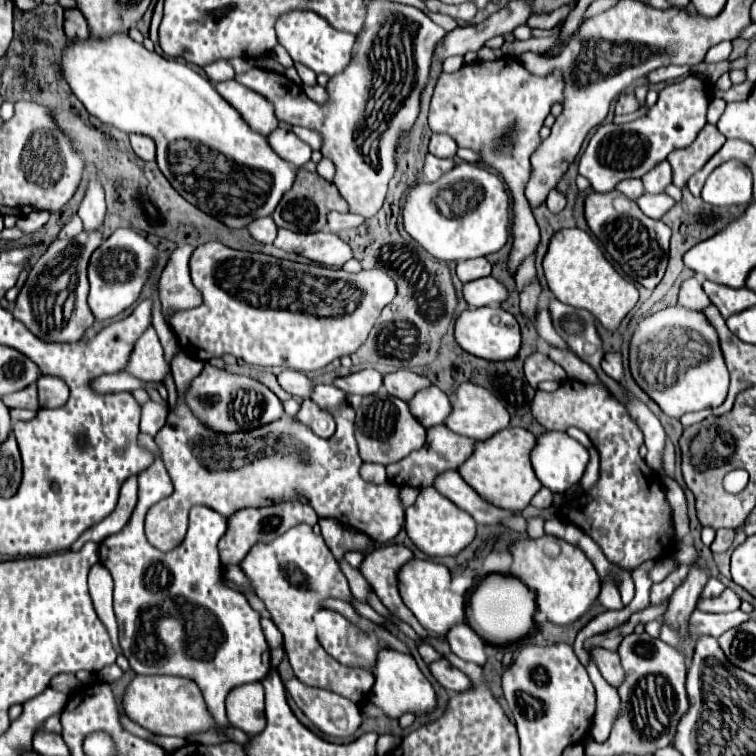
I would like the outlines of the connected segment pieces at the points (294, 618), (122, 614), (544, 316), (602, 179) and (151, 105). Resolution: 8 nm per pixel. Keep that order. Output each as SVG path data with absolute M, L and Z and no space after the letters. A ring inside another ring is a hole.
M297 525L269 545L257 545L257 549L251 549L249 557L245 557L241 563L241 569L255 585L259 599L263 599L271 619L283 633L283 647L299 681L311 687L333 691L353 703L363 703L363 699L369 697L375 681L373 673L369 669L349 667L333 659L319 643L313 627L313 613L323 609L321 601L331 597L347 603L353 601L347 577L343 575L339 561L333 557L323 537L313 535L309 525Z
M139 433L139 447L147 449L155 457L155 461L149 469L139 473L137 507L135 507L131 519L127 521L127 525L119 533L107 537L99 547L99 559L109 569L114 581L113 608L117 615L117 623L119 623L121 649L123 649L123 655L127 657L131 669L139 675L165 673L165 675L179 675L179 677L193 679L201 687L201 691L205 695L205 703L209 705L209 711L213 711L213 719L219 725L227 725L229 721L225 717L223 707L225 707L225 697L229 695L229 691L235 689L237 685L259 681L271 669L269 645L267 645L263 629L259 625L259 613L251 609L251 605L243 593L239 593L235 589L221 589L221 585L217 585L217 577L221 577L221 561L217 555L217 541L227 531L227 519L223 515L219 515L217 511L203 507L203 505L193 507L189 513L187 535L185 535L183 543L177 545L173 551L163 553L147 541L145 529L143 529L145 513L149 511L149 507L153 507L155 503L159 503L161 499L165 499L173 493L173 483L165 469L163 459L161 459L161 451L155 443L155 437L151 437L147 433Z
M539 307L537 309L537 317L535 317L535 329L539 333L539 337L543 337L547 343L555 345L555 347L567 347L561 337L555 333L553 325L551 325L551 317L549 317L549 311L545 307Z
M687 75L679 83L671 83L659 91L657 103L639 119L623 125L601 125L591 137L587 149L579 159L579 173L591 181L593 191L613 191L617 183L643 177L649 169L657 167L675 149L683 149L693 143L697 133L707 123L707 107L711 103L709 85L697 75Z
M91 37L89 41L69 41L63 59L63 75L77 99L97 119L107 121L125 133L143 133L151 137L156 145L157 165L177 193L233 229L247 227L253 217L271 215L281 197L295 183L297 167L281 159L271 149L267 137L253 131L239 111L215 91L209 79L177 59L149 53L131 37L111 37L105 41Z

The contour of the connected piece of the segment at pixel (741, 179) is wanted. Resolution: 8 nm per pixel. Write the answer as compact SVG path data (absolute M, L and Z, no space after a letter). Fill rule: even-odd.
M727 161L709 175L701 197L709 205L749 205L753 201L753 177L741 161Z

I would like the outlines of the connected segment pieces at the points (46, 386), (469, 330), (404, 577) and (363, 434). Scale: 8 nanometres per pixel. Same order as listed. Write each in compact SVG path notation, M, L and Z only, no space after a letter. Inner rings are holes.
M41 375L37 381L37 389L39 389L39 405L43 409L61 407L69 397L69 387L61 377Z
M479 307L463 311L455 323L455 339L467 353L487 361L509 361L517 357L521 349L519 323L511 313L503 311L501 307Z
M413 559L399 573L399 593L405 601L405 605L417 617L417 621L429 633L437 633L437 635L445 637L451 631L451 627L465 621L465 597L451 591L451 577L449 577L449 569L445 565Z
M377 393L373 397L365 397L361 407L357 409L357 443L359 455L365 463L381 463L389 465L407 457L411 451L421 449L427 439L427 429L413 417L409 405L393 395Z

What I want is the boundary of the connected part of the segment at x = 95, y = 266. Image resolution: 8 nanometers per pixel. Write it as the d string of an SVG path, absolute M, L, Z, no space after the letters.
M121 227L117 229L105 243L101 243L89 261L89 307L95 315L95 319L109 319L119 313L123 313L141 293L143 283L149 277L149 269L153 265L155 247L135 229Z

